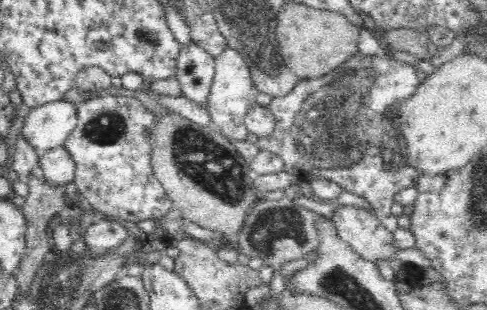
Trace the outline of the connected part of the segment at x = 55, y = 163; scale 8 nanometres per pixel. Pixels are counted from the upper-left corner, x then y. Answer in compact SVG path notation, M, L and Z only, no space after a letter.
M65 146L47 152L39 159L38 172L52 189L66 187L75 178L75 164L66 152Z

